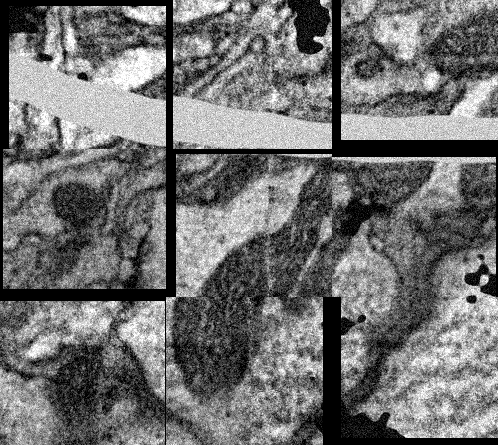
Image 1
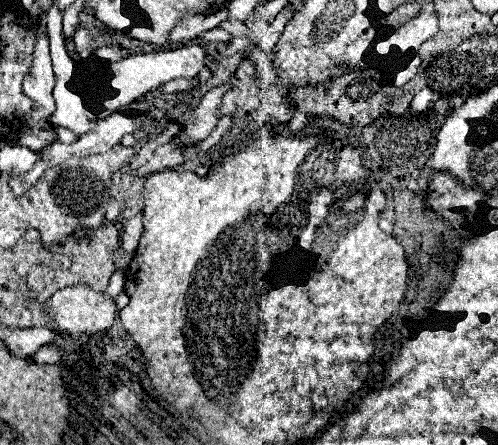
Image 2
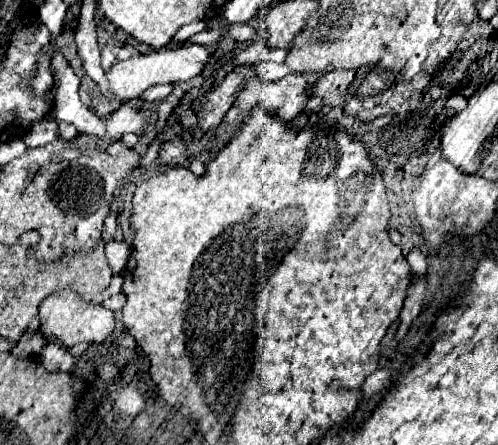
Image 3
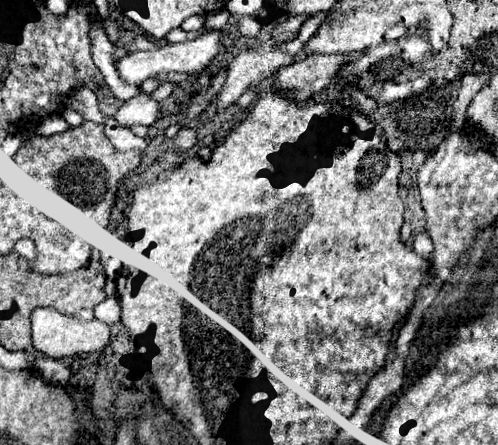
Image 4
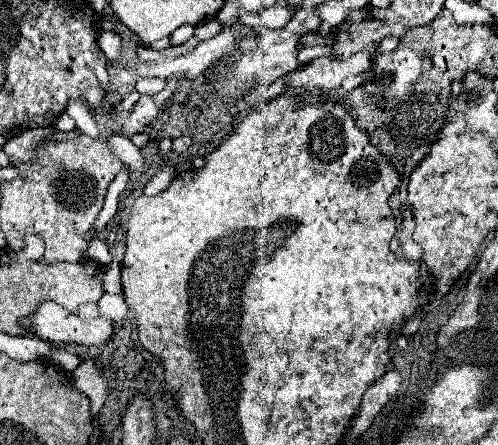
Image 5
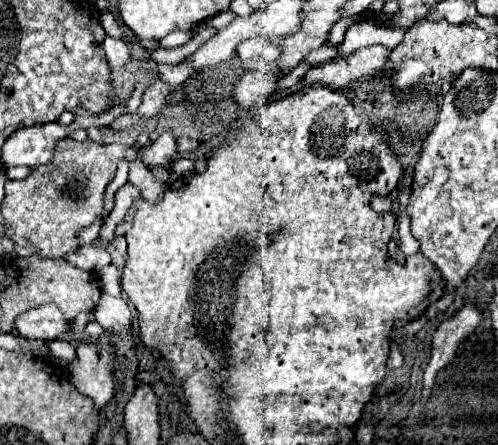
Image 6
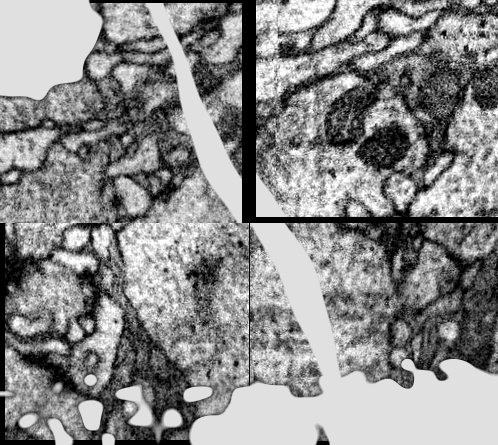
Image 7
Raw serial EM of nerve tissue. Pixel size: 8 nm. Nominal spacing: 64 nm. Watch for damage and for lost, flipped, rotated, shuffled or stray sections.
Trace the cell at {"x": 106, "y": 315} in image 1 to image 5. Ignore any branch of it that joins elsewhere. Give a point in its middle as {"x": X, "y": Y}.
{"x": 53, "y": 324}

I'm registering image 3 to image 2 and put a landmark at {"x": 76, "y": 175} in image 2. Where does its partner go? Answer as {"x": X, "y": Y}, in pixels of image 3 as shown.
{"x": 76, "y": 175}

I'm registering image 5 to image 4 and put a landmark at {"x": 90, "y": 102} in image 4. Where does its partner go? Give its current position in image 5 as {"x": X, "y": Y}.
{"x": 84, "y": 110}

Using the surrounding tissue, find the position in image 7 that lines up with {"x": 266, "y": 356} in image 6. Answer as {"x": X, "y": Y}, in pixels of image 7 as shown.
{"x": 256, "y": 356}

